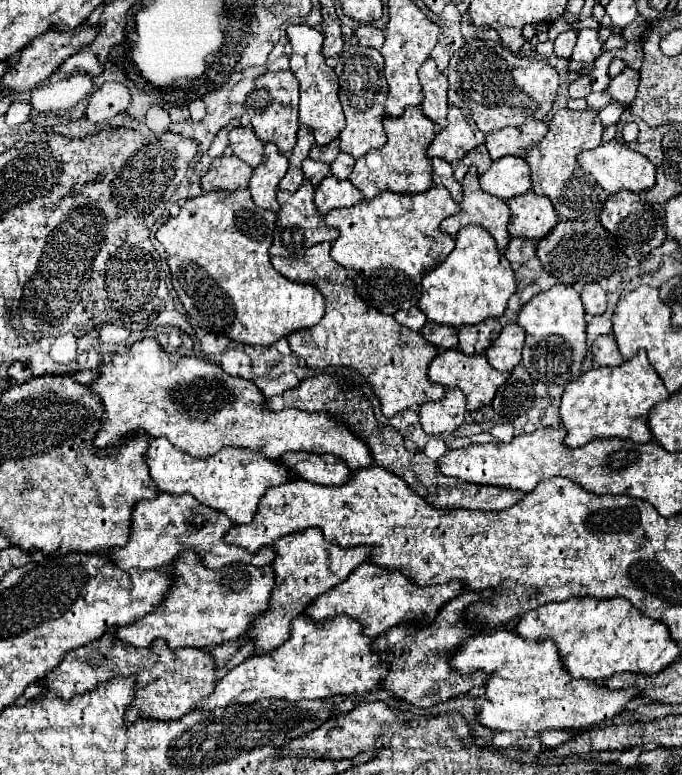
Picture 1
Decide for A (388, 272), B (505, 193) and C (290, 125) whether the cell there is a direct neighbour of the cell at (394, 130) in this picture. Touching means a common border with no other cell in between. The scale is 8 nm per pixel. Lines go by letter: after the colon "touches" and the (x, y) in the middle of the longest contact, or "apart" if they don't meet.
A: touches (397, 193)
B: apart
C: apart

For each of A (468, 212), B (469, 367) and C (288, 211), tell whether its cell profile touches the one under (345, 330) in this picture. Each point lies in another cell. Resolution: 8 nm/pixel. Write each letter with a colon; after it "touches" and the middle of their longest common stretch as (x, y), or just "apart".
A: apart
B: touches (427, 373)
C: touches (304, 253)

